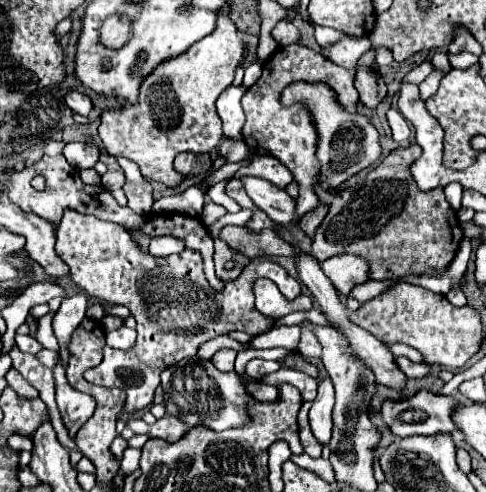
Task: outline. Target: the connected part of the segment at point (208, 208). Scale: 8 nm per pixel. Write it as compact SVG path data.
M210 201L210 203L204 205L204 211L202 211L202 223L210 225L210 223L214 223L216 219L220 219L222 215L226 215L226 209Z

